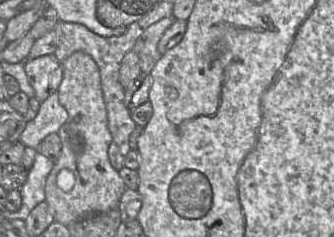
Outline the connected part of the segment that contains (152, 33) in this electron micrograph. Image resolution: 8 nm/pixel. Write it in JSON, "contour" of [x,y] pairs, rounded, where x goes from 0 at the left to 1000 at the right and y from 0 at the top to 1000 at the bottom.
{"contour":[[[518,68],[494,72],[446,110],[410,165],[398,215],[416,241],[422,300],[449,312],[467,262],[482,245],[470,194],[488,139],[518,101]]]}

